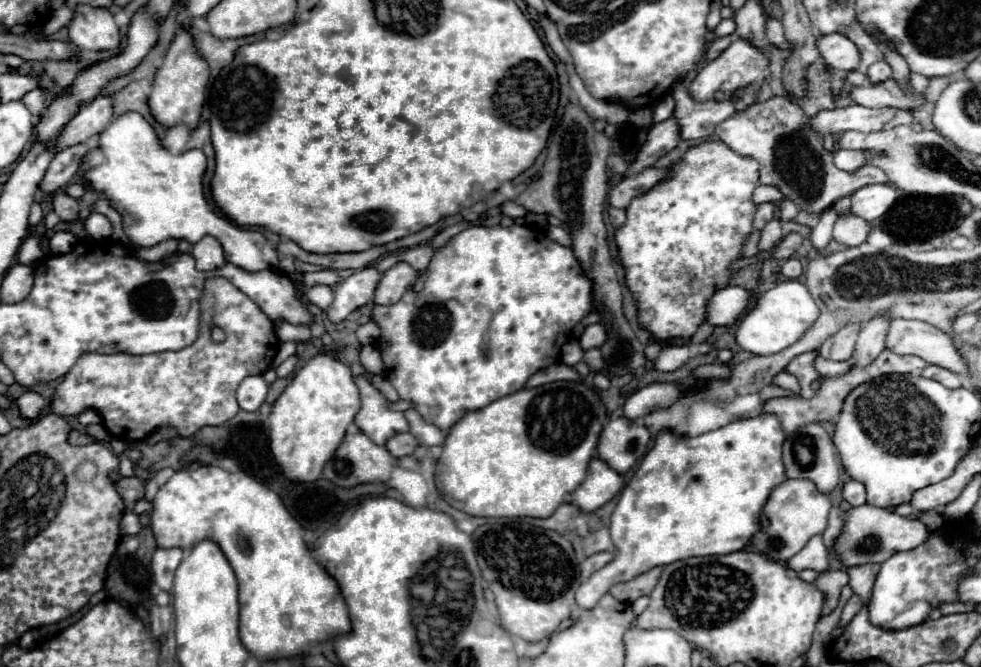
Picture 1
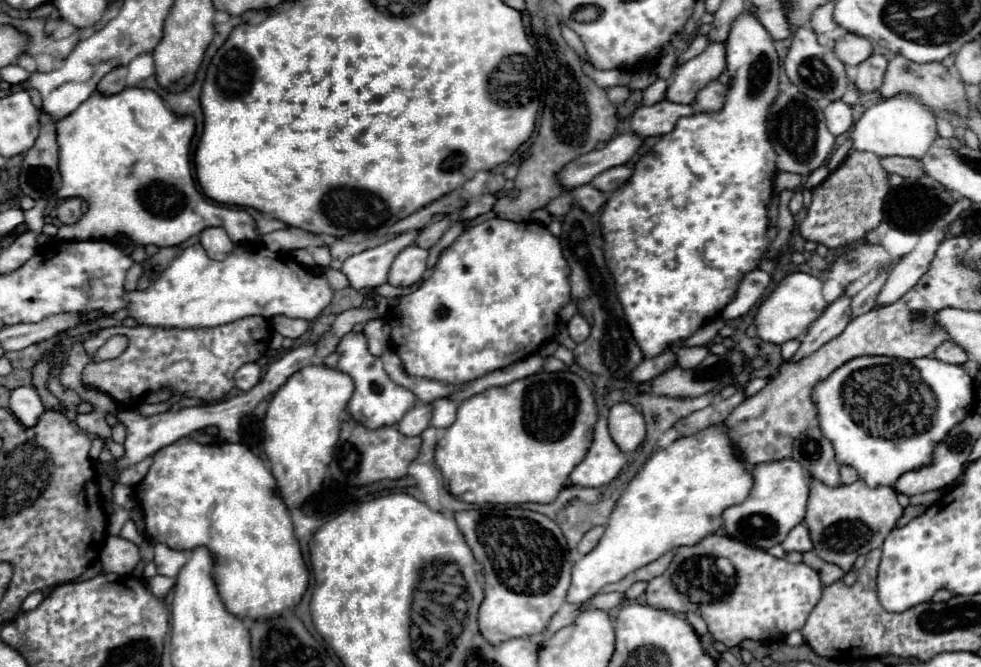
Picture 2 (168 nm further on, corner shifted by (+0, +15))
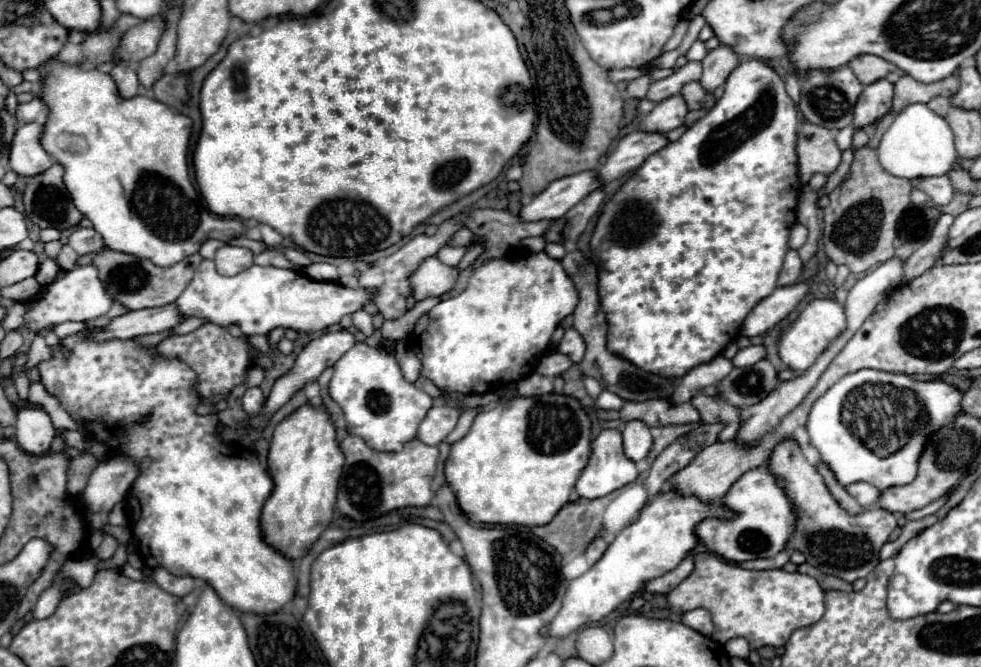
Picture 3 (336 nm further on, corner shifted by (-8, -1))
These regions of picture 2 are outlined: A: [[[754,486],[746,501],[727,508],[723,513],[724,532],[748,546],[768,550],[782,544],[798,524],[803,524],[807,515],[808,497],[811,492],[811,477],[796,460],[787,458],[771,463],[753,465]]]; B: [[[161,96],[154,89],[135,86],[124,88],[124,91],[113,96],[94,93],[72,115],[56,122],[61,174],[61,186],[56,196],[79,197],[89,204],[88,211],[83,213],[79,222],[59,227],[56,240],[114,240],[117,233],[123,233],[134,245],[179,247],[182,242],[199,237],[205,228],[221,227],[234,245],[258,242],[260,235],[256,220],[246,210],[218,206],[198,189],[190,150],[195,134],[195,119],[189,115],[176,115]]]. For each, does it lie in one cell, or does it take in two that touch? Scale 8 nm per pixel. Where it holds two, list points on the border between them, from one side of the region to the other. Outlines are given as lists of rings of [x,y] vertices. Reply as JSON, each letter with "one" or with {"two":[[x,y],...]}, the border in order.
{"A":"one","B":"one"}

